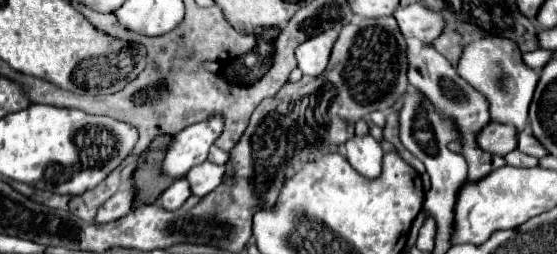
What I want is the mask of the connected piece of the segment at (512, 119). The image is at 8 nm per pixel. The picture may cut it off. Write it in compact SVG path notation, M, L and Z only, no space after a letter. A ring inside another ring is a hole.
M485 36L481 38L481 42L473 42L473 46L465 46L457 72L473 88L477 88L481 94L487 96L489 112L495 122L513 124L517 130L523 130L527 122L527 110L535 92L535 86L539 82L539 74L523 62L521 50L515 42L509 42L509 38Z

